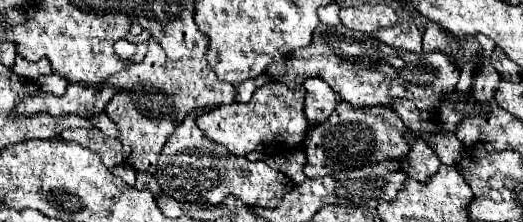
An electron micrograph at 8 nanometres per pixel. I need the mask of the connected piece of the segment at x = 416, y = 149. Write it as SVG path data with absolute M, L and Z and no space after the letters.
M405 135L409 145L411 145L411 151L409 155L405 157L405 163L403 163L403 171L407 173L407 177L411 179L417 179L417 181L427 181L441 165L439 157L435 155L435 151L431 147L427 147L421 139L413 137L413 135Z

